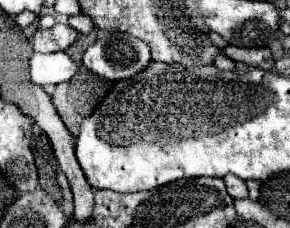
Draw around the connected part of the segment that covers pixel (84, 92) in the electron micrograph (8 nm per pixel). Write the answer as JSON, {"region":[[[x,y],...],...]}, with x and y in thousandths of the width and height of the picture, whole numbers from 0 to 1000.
{"region":[[[269,303],[269,320],[228,355],[193,373],[179,408],[179,452],[221,531],[228,566],[262,601],[269,557],[290,513],[303,513],[324,469],[345,452],[345,434],[372,408],[386,382],[379,355],[297,311]]]}

